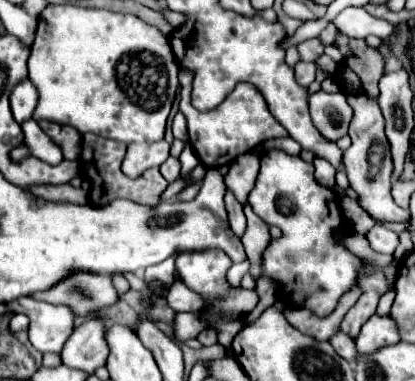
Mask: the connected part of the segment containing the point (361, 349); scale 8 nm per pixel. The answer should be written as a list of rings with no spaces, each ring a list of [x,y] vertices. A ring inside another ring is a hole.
[[[371,316],[367,324],[363,324],[359,336],[355,338],[355,346],[359,354],[373,354],[383,346],[391,346],[399,342],[399,334],[395,322],[389,316]]]

